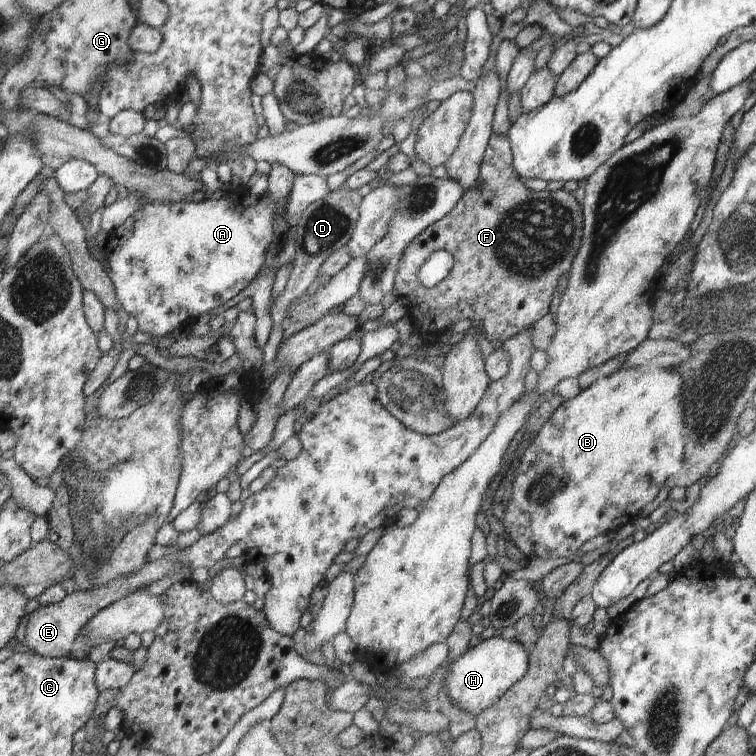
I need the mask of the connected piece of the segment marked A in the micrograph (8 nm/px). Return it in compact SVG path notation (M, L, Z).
M318 174L295 176L292 190L288 196L286 212L278 212L278 206L268 198L264 192L258 197L260 208L242 206L240 216L236 202L228 197L210 198L200 197L180 202L150 202L136 209L136 212L122 224L107 234L107 241L103 247L103 256L110 264L109 277L113 282L118 302L129 316L138 321L140 332L151 336L170 335L176 328L184 327L193 318L206 315L208 310L218 308L244 292L252 280L258 276L270 246L275 241L276 216L280 214L286 226L292 227L310 203L322 200L330 194L327 177Z

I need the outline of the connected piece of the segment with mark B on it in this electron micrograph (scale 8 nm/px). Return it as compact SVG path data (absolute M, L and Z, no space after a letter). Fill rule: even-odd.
M632 366L621 368L616 372L594 381L586 390L582 390L576 397L564 401L548 418L548 422L538 430L536 438L532 440L522 456L520 465L516 468L512 484L512 497L506 504L503 526L506 537L524 554L527 562L542 561L547 558L575 555L584 542L590 538L607 532L617 531L625 524L630 524L642 514L642 508L658 496L664 482L673 474L681 470L684 464L684 447L686 446L688 430L684 424L684 398L682 398L682 376L675 367L658 368L658 366Z

